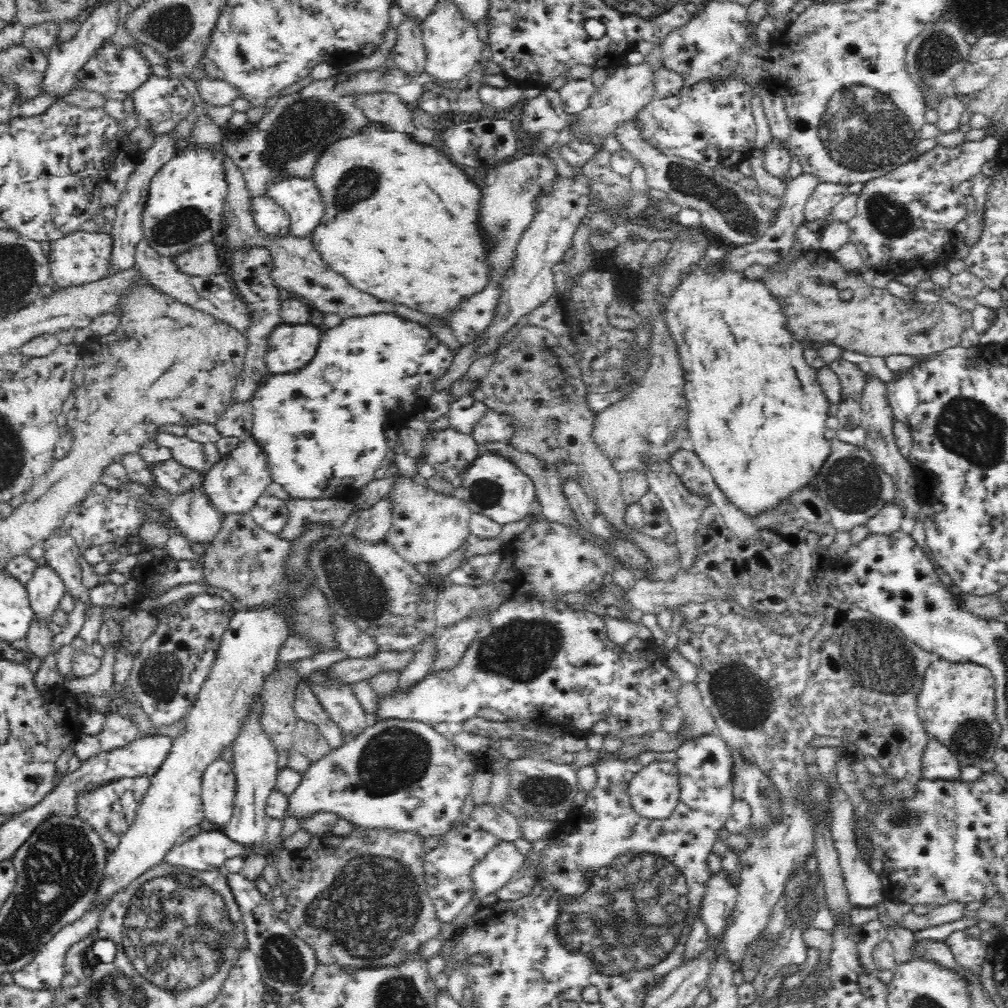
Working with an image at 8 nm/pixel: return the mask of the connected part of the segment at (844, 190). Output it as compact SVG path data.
M820 182L810 194L804 211L800 214L810 228L815 224L824 221L835 204L838 204L844 197L848 196L849 185L838 183Z

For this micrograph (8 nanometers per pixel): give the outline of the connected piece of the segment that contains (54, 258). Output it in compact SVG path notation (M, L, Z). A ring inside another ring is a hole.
M88 227L48 243L46 249L52 265L53 284L58 288L96 282L112 274L113 238L109 230Z

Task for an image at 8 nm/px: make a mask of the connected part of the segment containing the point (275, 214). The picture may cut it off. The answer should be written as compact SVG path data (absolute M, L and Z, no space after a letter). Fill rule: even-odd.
M268 195L254 196L249 201L249 207L256 227L265 235L274 238L290 235L289 214L273 198Z

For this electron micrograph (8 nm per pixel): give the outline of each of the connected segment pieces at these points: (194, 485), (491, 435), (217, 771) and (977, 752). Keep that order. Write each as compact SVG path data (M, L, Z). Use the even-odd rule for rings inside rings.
M174 458L156 466L152 465L152 473L160 488L168 492L171 497L188 494L192 490L206 492L206 485L204 485L206 474L180 465Z
M488 409L485 415L479 418L479 421L475 424L472 432L470 432L470 437L483 450L486 443L508 443L512 432L512 421L510 421L508 415L501 415L492 411L492 409Z
M228 756L216 759L203 776L201 799L205 826L220 828L232 818L236 777Z
M944 659L933 660L924 672L923 684L921 685L920 692L917 694L917 711L919 712L919 717L922 719L926 732L931 733L932 738L935 739L938 744L942 744L945 748L948 748L948 751L952 752L963 766L974 766L978 769L982 762L992 759L992 755L997 752L997 741L999 740L1001 732L1000 723L995 715L996 693L998 690L1000 690L1000 687L996 685L991 670L983 665L968 661L951 662Z

